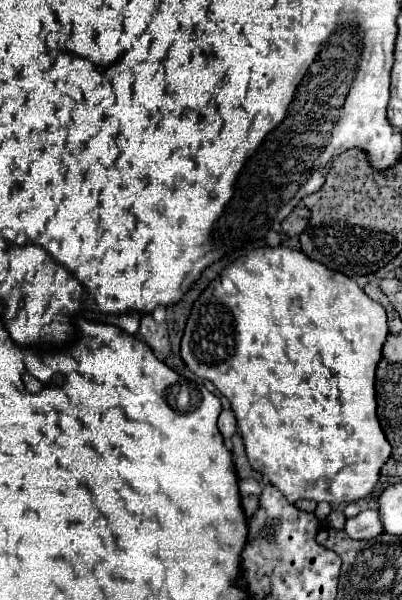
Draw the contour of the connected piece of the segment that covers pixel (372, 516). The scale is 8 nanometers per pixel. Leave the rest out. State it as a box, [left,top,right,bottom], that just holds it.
[344,509,384,539]

